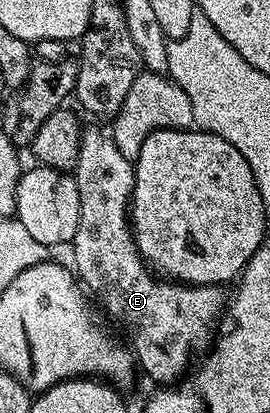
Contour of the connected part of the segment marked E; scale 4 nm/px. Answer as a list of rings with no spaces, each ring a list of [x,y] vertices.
[[[86,128],[82,132],[75,170],[79,187],[79,227],[71,242],[71,265],[76,276],[87,286],[88,292],[99,302],[100,308],[125,328],[124,336],[135,354],[140,372],[142,369],[151,380],[161,381],[157,383],[173,383],[190,368],[189,349],[204,350],[214,340],[213,328],[221,313],[223,317],[227,309],[227,293],[225,297],[226,290],[220,285],[182,285],[168,279],[158,279],[145,264],[137,244],[133,242],[131,228],[133,167],[134,162],[128,161],[119,152],[119,147],[115,147],[112,136],[106,130],[104,133],[101,129]]]

